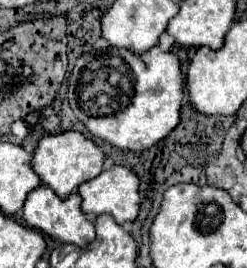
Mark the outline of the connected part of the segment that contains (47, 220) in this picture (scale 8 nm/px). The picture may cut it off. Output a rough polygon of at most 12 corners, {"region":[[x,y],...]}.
{"region":[[36,187],[24,201],[28,227],[86,247],[92,221],[80,195],[66,199]]}

